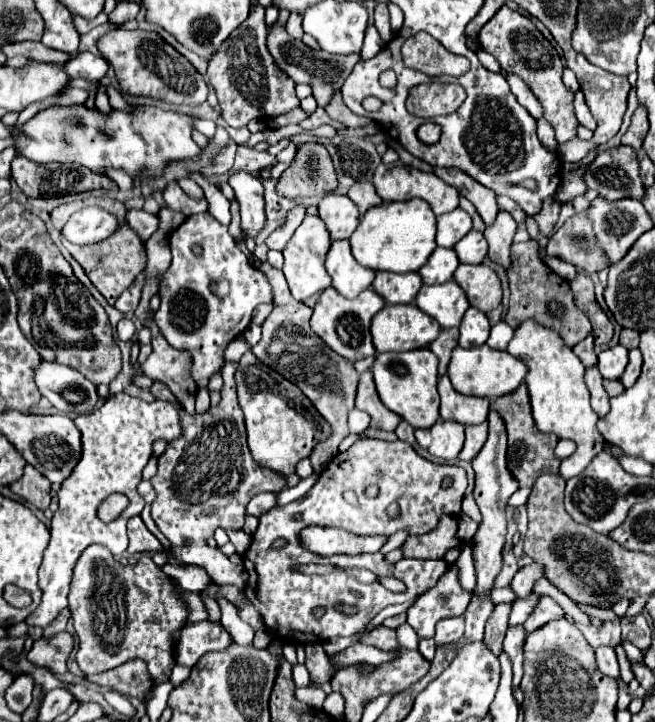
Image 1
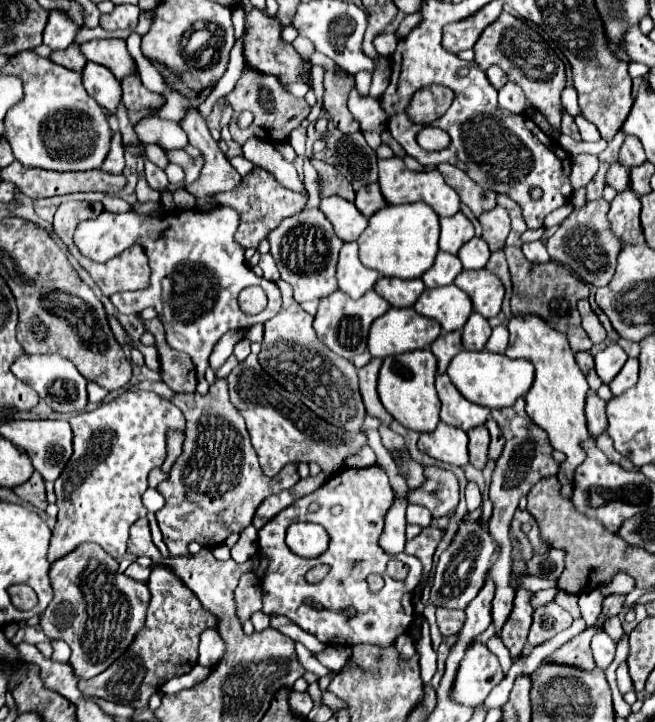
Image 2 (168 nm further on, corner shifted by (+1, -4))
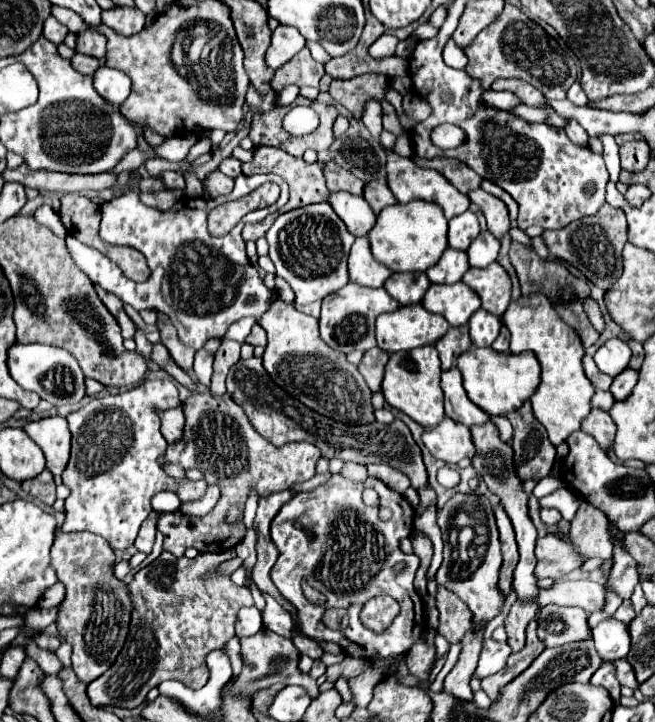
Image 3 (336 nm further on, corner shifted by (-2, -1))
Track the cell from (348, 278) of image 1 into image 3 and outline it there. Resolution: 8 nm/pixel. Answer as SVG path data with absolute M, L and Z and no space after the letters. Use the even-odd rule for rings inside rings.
M359 237L355 239L349 255L349 279L363 287L383 287L393 271L387 269L383 263L379 265L369 249L369 239Z

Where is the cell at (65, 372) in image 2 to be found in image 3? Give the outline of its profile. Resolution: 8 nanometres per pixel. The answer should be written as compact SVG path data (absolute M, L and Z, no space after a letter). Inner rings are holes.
M15 343L7 351L7 367L11 377L27 391L37 393L41 399L51 405L73 405L85 397L83 371L77 359L59 347L43 345L43 343Z

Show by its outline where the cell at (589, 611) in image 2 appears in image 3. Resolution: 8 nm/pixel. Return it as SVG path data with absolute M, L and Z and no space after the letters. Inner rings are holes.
M617 619L601 621L593 629L593 641L603 661L623 659L629 653L629 631L627 625Z

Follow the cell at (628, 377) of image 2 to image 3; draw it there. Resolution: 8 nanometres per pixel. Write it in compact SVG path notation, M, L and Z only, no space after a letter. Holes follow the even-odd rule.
M625 369L623 373L619 373L615 379L613 379L613 383L611 383L611 393L613 393L613 397L617 399L617 401L623 401L623 399L627 399L629 395L631 395L631 391L633 391L633 387L635 387L635 383L637 383L637 371L633 371L633 369Z

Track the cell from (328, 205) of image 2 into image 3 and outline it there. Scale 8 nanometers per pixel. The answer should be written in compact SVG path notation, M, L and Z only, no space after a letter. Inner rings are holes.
M339 191L331 193L329 203L335 209L335 213L343 219L349 233L355 237L365 237L377 221L377 215L371 211L369 203L363 197Z

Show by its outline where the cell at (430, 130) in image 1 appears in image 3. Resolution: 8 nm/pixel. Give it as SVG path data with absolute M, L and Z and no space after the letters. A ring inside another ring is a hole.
M445 123L445 125L439 125L431 133L431 139L441 149L453 149L453 147L459 147L459 143L463 143L465 135L463 135L463 131L459 131L459 127Z

